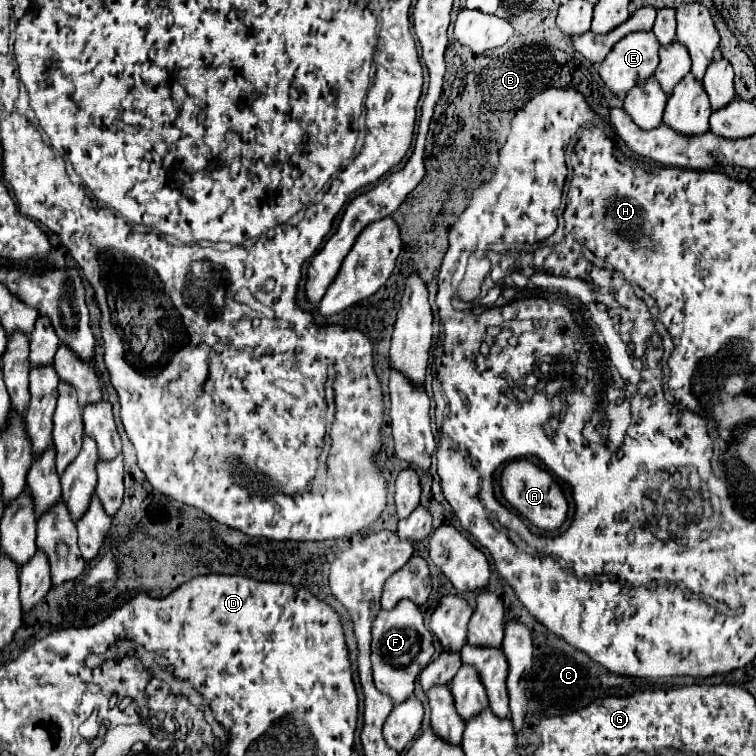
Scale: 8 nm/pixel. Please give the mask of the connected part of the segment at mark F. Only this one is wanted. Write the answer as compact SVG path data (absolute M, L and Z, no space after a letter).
M400 600L392 610L382 610L372 624L372 670L380 692L390 694L394 704L414 694L416 678L428 666L434 654L432 632L424 626L420 608L412 600Z

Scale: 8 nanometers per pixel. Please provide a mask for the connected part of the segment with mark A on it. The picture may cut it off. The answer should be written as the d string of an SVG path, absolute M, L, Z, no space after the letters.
M514 460L502 470L502 494L504 498L524 516L528 518L536 528L540 530L556 530L566 522L568 516L568 500L564 496L562 486L556 482L556 478L542 470L540 466L528 462L528 460Z

